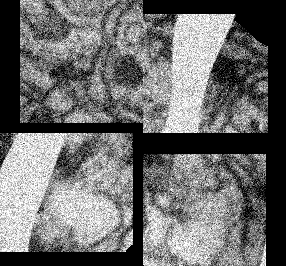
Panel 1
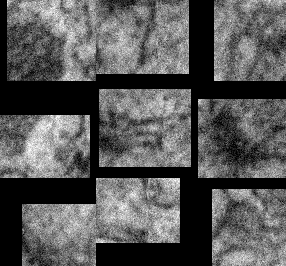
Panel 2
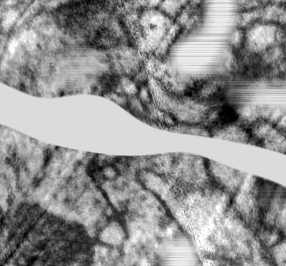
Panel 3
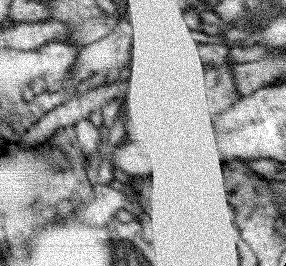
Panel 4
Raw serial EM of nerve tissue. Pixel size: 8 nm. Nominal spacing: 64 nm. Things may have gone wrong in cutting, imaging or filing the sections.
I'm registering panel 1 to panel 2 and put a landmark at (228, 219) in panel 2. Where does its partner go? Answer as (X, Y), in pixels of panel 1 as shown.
(156, 170)

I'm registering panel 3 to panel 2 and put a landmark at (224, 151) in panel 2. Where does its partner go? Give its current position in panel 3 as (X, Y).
(211, 95)

